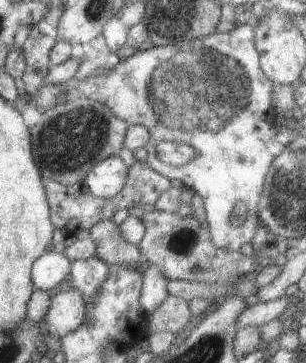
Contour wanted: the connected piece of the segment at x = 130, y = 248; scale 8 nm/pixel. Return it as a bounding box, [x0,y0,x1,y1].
[91,219,143,269]

